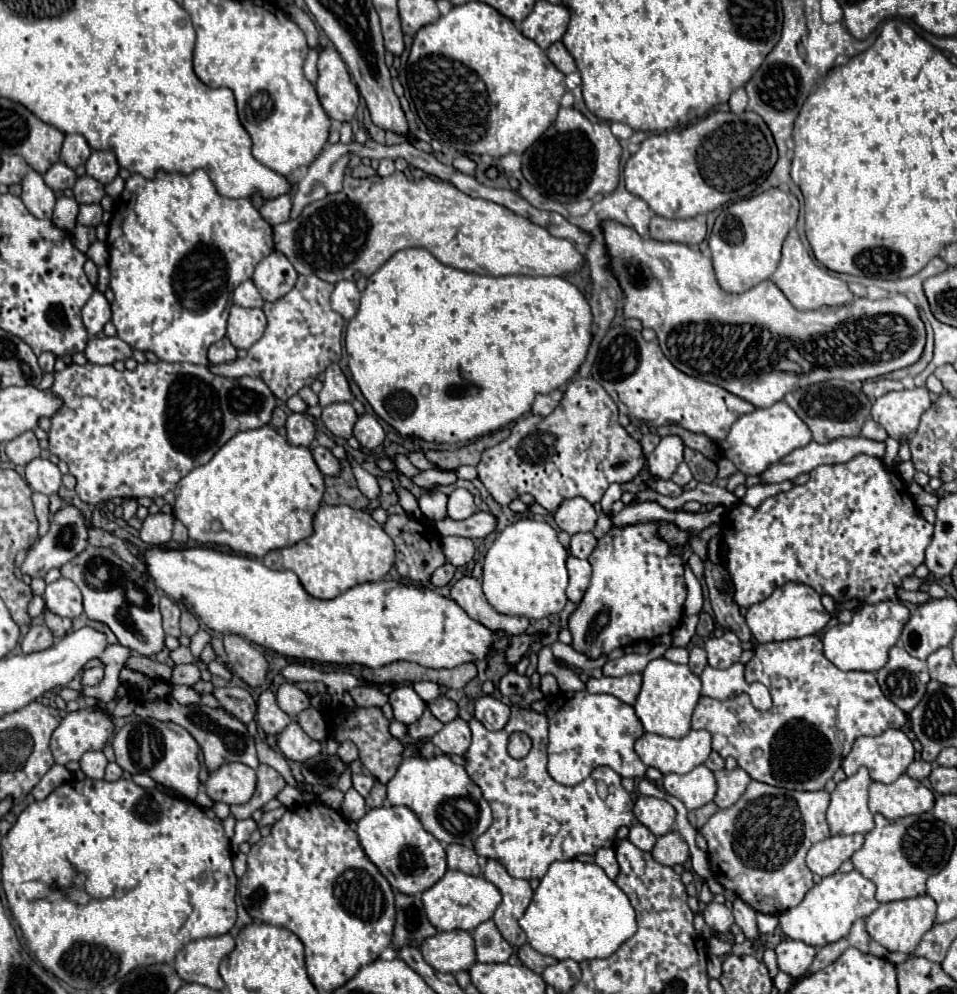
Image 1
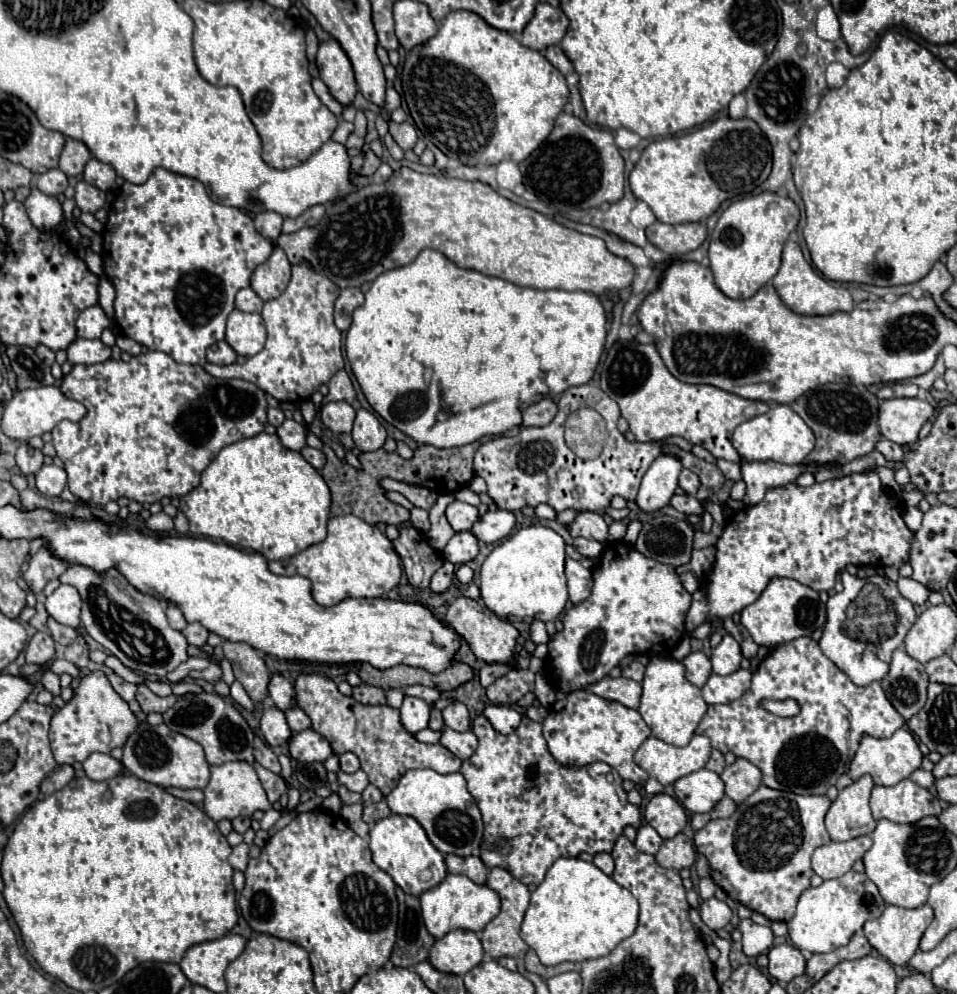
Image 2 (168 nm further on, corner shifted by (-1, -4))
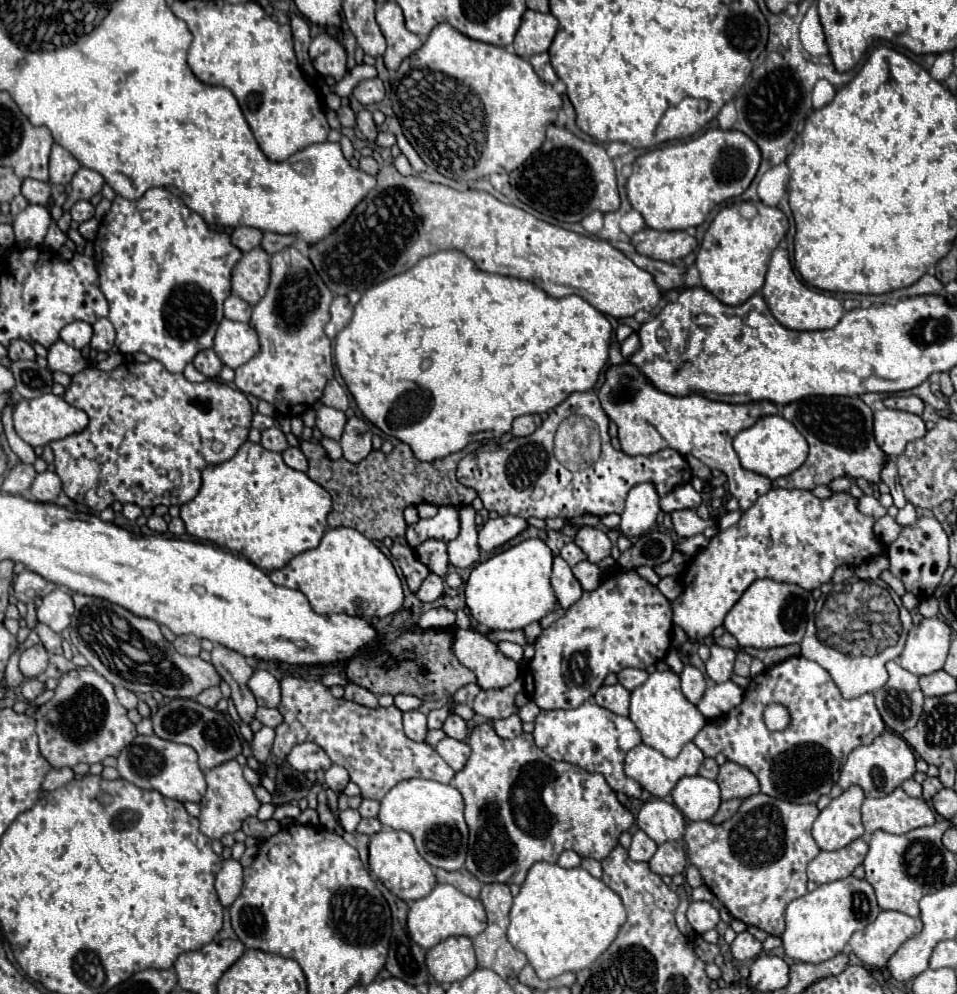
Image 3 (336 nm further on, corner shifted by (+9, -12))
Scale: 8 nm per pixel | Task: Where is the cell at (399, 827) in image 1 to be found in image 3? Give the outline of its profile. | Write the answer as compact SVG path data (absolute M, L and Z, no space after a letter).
M383 829L377 835L373 835L369 841L369 867L371 867L371 873L393 895L397 895L399 899L403 899L407 903L429 895L429 891L433 891L433 887L437 885L437 879L433 875L431 865L417 853L413 837L405 831Z

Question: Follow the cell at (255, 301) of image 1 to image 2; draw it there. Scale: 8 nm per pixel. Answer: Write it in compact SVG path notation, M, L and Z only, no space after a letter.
M245 287L237 293L235 297L235 307L239 311L251 311L251 313L261 313L263 309L263 299L251 289L251 287Z

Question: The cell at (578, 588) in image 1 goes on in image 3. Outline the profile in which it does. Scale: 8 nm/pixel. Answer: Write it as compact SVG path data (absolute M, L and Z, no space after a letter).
M557 555L553 559L553 575L551 575L551 585L555 589L555 595L559 599L559 605L563 609L569 609L577 599L581 599L583 589L575 575L571 573L571 567Z

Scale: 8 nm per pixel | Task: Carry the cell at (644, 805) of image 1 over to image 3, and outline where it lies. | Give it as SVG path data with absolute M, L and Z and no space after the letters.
M651 799L641 807L641 811L637 815L637 825L657 845L661 845L665 841L675 841L675 839L683 837L685 815L669 801Z

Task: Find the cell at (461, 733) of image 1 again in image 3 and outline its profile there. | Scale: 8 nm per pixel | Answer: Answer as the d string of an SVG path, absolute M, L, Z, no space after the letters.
M449 737L439 741L435 751L451 765L453 771L461 771L467 763L469 755L471 755L471 747L465 741L455 741L455 739L449 739Z

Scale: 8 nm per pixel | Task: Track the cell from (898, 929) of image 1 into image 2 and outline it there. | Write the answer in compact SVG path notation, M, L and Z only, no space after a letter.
M889 905L879 919L867 921L863 931L865 931L865 937L869 939L869 943L873 945L873 949L877 949L883 955L883 959L887 959L893 965L905 965L919 949L921 937L931 921L933 921L933 909L929 905L921 905L915 909Z

